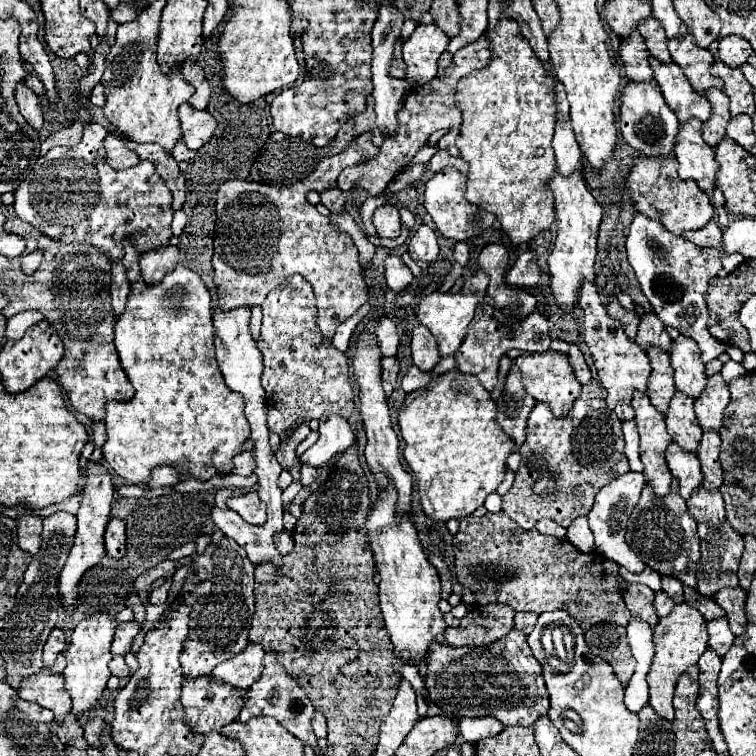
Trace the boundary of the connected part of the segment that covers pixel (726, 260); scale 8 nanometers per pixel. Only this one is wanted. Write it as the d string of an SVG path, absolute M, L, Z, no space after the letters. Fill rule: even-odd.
M723 252L723 258L721 258L725 272L735 270L735 268L737 268L737 266L739 266L743 260L745 260L745 258L743 258L741 254L727 254L727 252Z

